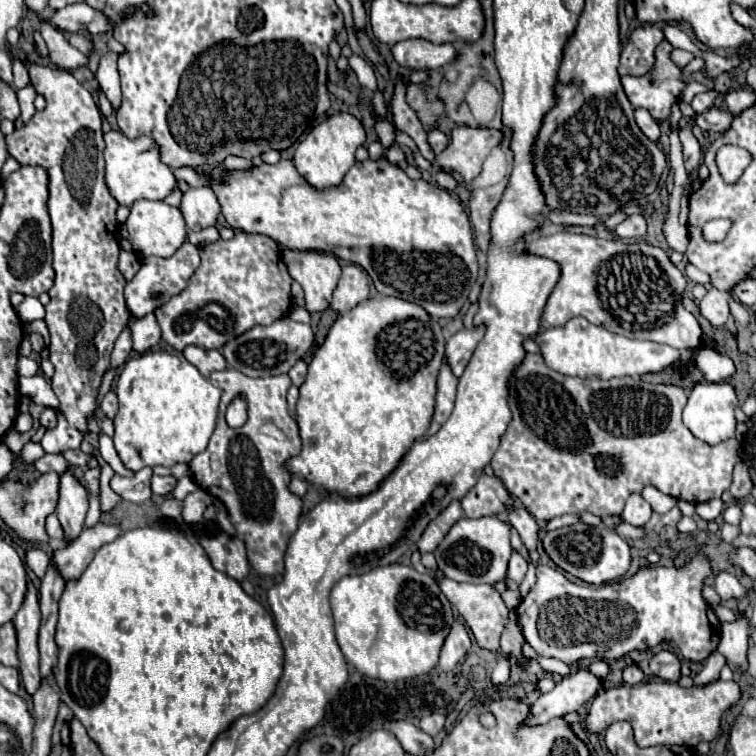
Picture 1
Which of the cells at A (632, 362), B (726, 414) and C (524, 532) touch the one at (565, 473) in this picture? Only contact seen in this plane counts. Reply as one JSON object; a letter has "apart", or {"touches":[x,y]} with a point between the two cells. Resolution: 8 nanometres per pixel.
{"A":{"touches":[583,377]},"B":{"touches":[692,432]},"C":{"touches":[531,514]}}

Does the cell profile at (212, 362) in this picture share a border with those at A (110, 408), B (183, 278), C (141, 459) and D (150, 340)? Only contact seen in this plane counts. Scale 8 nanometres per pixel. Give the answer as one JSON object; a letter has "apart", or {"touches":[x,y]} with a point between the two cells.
{"A":"apart","B":"apart","C":{"touches":[194,366]},"D":"apart"}

